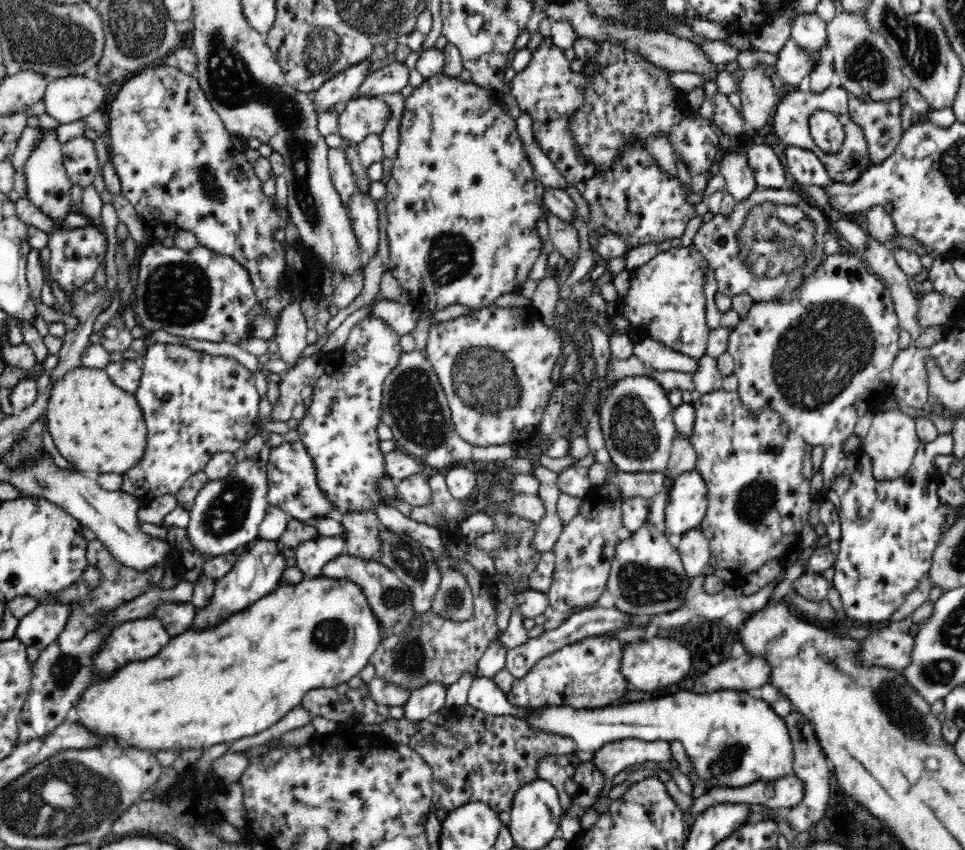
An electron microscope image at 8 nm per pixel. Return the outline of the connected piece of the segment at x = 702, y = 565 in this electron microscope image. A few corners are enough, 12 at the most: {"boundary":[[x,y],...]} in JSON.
{"boundary":[[700,528],[681,535],[676,553],[686,576],[711,574],[709,540]]}

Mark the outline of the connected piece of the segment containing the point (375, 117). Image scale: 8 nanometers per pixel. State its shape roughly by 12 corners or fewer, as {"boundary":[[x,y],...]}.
{"boundary":[[386,94],[339,109],[338,134],[356,145],[392,117]]}

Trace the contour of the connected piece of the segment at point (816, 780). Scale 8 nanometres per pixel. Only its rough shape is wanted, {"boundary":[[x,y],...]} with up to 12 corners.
{"boundary":[[792,710],[783,718],[793,746],[791,772],[804,798],[785,816],[797,834],[828,808],[830,773],[812,725]]}

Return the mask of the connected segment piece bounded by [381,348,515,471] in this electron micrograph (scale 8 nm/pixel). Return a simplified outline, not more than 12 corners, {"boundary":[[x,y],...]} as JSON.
{"boundary":[[425,352],[384,380],[381,426],[427,470],[515,457],[456,433]]}

